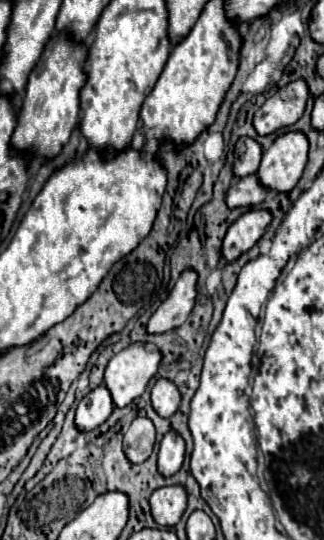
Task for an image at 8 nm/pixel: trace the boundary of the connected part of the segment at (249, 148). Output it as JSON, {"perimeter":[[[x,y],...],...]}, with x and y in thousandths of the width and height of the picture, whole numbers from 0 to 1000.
{"perimeter":[[[741,254],[722,272],[722,328],[765,328],[796,317],[809,294],[802,269],[772,254]]]}

